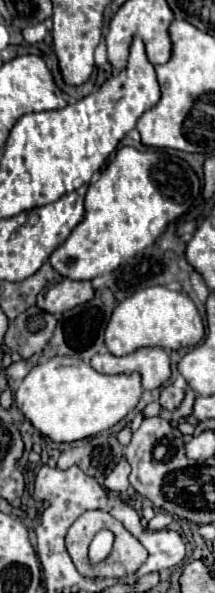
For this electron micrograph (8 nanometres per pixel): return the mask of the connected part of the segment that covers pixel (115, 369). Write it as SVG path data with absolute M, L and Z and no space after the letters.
M139 348L127 356L113 356L113 354L95 354L91 366L103 374L131 374L139 372L143 376L145 390L161 388L169 376L169 352L163 348Z

